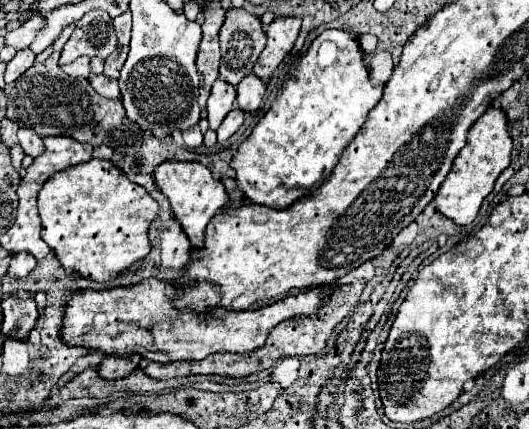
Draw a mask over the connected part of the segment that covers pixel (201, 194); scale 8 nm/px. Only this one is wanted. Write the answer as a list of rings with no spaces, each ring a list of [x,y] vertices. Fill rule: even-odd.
[[[164,162],[156,168],[154,182],[170,200],[174,218],[180,222],[190,244],[194,248],[200,248],[200,244],[204,244],[204,230],[206,230],[208,222],[228,202],[228,194],[226,194],[224,184],[220,180],[216,180],[204,164],[198,164],[198,162]]]

